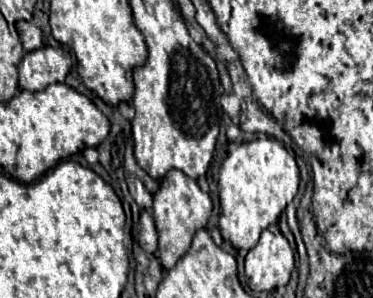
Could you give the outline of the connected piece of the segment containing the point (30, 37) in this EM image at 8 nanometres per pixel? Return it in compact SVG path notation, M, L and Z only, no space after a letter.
M19 21L16 24L16 29L20 39L22 39L24 51L34 51L34 49L40 49L44 45L42 43L42 31L40 31L40 27L36 27L32 22Z

